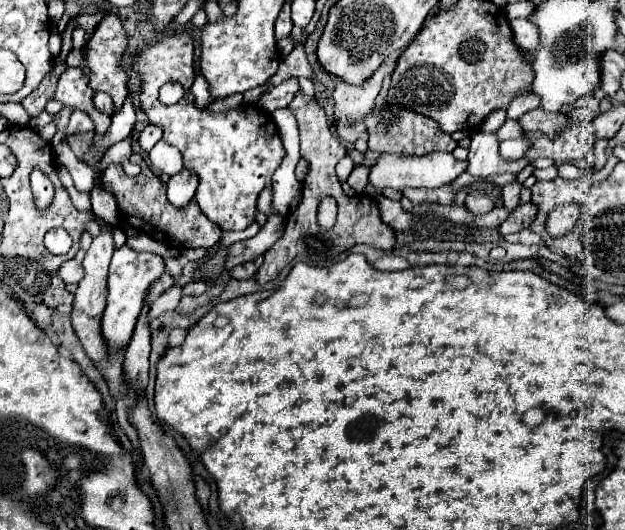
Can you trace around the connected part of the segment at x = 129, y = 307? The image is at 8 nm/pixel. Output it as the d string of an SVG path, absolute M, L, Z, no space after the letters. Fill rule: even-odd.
M127 245L115 249L111 265L109 265L109 295L107 295L107 309L103 313L101 333L111 349L125 347L133 335L135 323L143 309L143 299L149 291L149 285L155 283L165 273L165 261L157 253L135 253Z

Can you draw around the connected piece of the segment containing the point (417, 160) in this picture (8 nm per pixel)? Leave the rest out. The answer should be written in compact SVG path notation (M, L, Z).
M385 153L375 161L375 165L371 165L369 183L375 187L377 195L381 195L383 189L397 189L397 191L401 191L403 187L435 189L451 183L465 169L467 161L457 161L451 153L429 153L423 157Z

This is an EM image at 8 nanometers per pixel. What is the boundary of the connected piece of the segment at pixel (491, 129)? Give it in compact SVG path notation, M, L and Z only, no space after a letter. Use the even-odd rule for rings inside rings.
M495 111L495 113L491 113L491 115L487 115L485 117L485 121L483 121L483 125L481 125L481 131L483 133L495 133L495 131L499 131L499 127L505 123L505 111Z

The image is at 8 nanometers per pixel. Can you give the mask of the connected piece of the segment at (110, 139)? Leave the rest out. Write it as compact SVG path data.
M127 99L127 101L123 103L123 109L113 115L113 125L111 125L111 129L107 131L107 137L103 139L101 147L109 147L111 143L117 143L117 141L129 137L131 131L133 131L133 125L135 125L135 107L133 107L133 103Z

